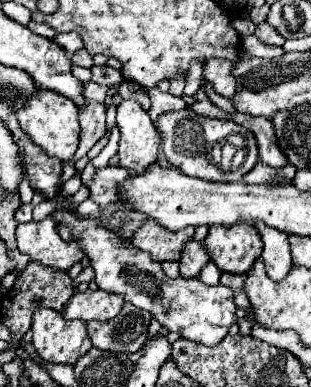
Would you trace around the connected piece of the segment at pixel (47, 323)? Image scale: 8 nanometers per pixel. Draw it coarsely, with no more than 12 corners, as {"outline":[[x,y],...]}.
{"outline":[[38,309],[32,343],[48,363],[76,363],[92,347],[86,321]]}

